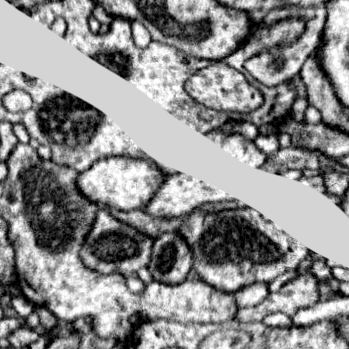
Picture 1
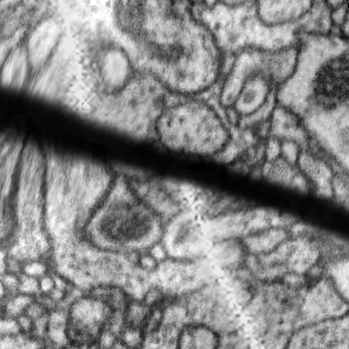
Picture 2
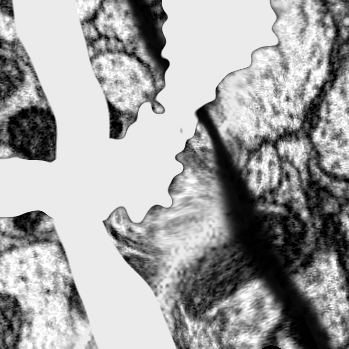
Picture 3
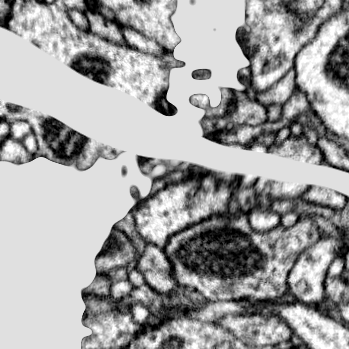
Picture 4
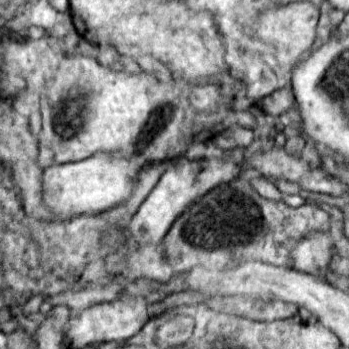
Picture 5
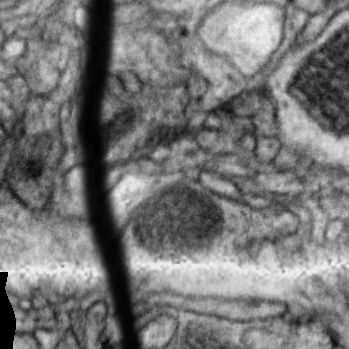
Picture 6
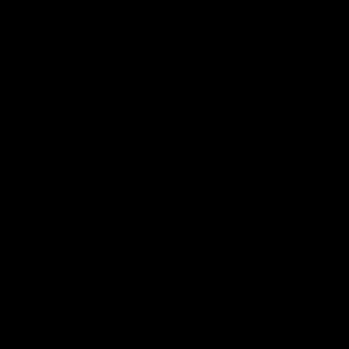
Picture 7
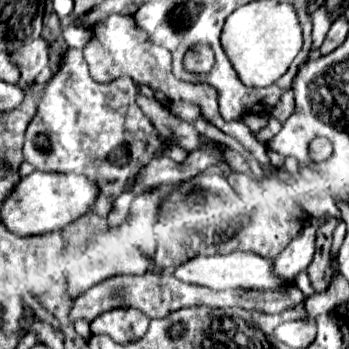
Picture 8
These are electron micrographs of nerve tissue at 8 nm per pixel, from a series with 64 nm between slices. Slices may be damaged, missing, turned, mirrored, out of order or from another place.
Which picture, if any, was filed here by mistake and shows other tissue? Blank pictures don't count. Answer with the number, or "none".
3

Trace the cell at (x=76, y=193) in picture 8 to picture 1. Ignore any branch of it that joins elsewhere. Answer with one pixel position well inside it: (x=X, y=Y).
(x=125, y=184)

